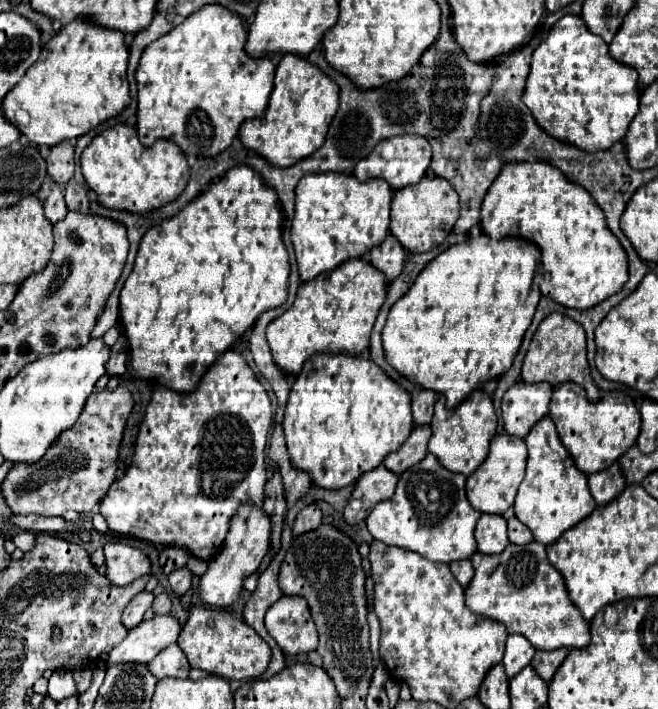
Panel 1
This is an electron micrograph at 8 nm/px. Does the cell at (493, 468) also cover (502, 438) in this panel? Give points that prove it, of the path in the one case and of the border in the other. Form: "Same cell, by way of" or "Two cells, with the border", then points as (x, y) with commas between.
Same cell, by way of (495, 453)

